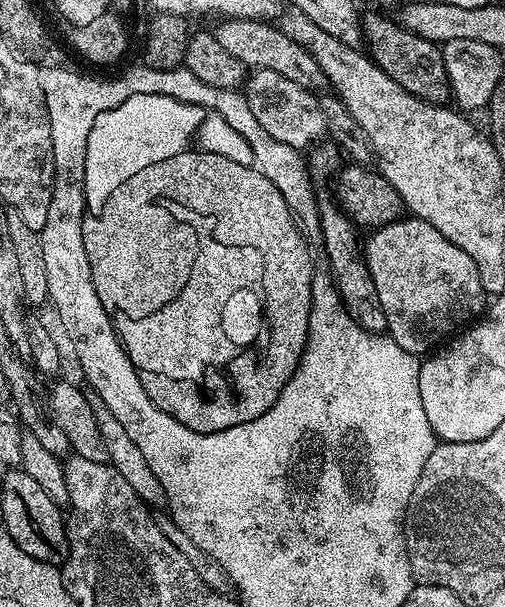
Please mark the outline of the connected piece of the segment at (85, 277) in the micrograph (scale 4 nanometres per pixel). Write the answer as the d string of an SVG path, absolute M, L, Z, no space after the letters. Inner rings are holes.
M138 63L127 68L118 79L92 79L89 75L69 70L68 66L47 67L41 72L47 113L53 130L53 156L57 170L53 174L47 225L43 225L39 232L43 258L47 261L48 302L53 303L66 337L73 342L73 351L77 354L75 363L86 384L92 379L101 379L101 375L113 375L113 379L133 379L133 371L129 371L129 363L125 363L125 355L121 355L121 347L117 347L117 339L113 339L113 331L109 331L109 319L105 319L105 308L99 301L99 293L95 293L87 253L83 249L85 215L69 215L69 219L61 219L61 203L85 203L85 179L81 175L81 171L85 171L85 163L81 163L81 159L85 159L85 137L94 114L114 105L117 99L123 99L127 94L134 97L140 91L164 91L179 101L193 99L191 105L206 103L222 108L225 115L242 125L250 122L249 106L245 104L244 94L236 90L215 89L199 81L195 73L184 69L156 71L154 67ZM53 215L57 215L57 219L53 219ZM84 363L89 363L89 367L82 367Z

